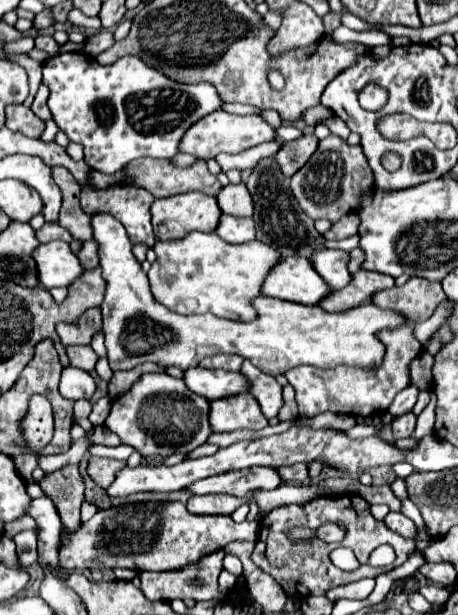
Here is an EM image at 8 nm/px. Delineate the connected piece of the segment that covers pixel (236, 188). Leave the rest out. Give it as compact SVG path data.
M245 183L239 185L225 185L217 193L217 201L223 213L233 215L233 217L251 217L253 215L253 199L251 193L247 191Z

